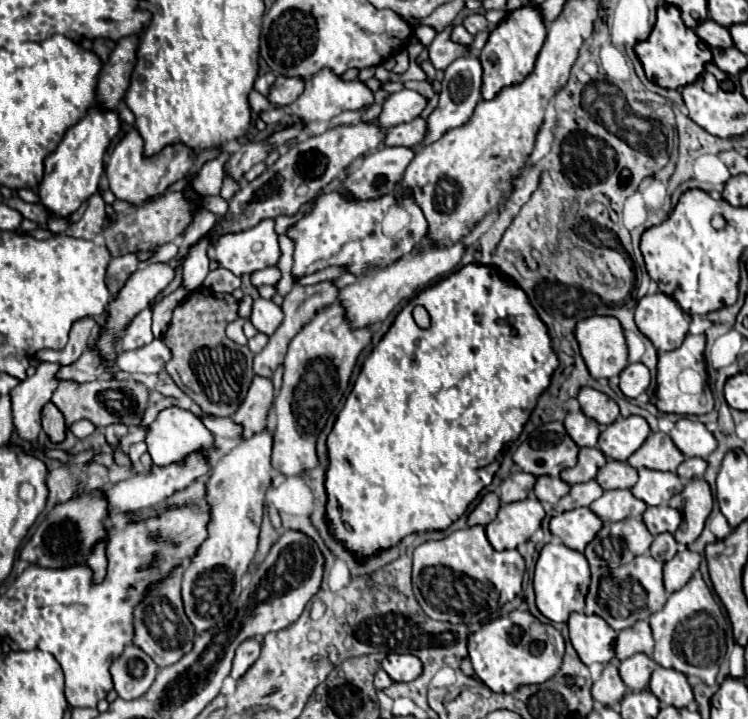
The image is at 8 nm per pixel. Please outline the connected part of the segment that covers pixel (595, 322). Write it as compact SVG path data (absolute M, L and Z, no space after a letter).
M588 317L576 325L580 353L594 379L620 375L628 365L628 351L622 325L616 317Z

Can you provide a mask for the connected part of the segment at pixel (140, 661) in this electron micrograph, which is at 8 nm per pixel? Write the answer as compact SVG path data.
M126 645L122 655L110 665L114 691L122 699L142 697L154 683L156 673L158 667L154 661L136 645Z

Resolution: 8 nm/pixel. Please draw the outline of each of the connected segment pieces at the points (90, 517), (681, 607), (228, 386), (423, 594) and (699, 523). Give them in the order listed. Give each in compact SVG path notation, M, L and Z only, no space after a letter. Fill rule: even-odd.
M92 489L78 493L76 497L54 505L54 509L42 519L36 527L36 533L20 551L20 559L26 563L46 567L46 569L64 569L70 565L90 565L94 581L102 581L106 575L106 501L102 501L102 489Z
M700 571L678 591L672 593L662 611L650 615L650 629L654 637L654 655L652 659L666 667L676 669L684 675L696 675L706 685L716 683L718 667L726 653L726 619L714 601L710 589L706 587Z
M200 287L200 289L192 291L174 309L170 327L168 327L168 331L164 333L164 339L162 339L172 351L172 361L166 365L166 371L176 379L178 387L182 387L182 383L184 383L182 389L188 389L188 395L200 405L200 409L206 415L212 415L212 417L232 417L236 413L236 409L242 405L242 401L248 393L250 381L254 377L254 373L252 373L252 359L254 359L252 351L244 345L234 343L224 333L226 325L232 323L234 319L238 319L238 301L232 295L214 293L210 289Z
M482 525L466 527L460 531L452 531L444 539L438 541L424 541L414 549L414 569L412 569L412 583L414 595L420 603L422 611L436 621L450 621L450 623L488 623L500 615L500 599L502 605L512 601L522 590L524 577L524 559L518 551L496 551L488 539Z
M702 477L688 481L682 493L670 499L670 507L682 513L682 525L676 529L674 537L682 545L690 545L698 539L704 523L712 511L712 491Z

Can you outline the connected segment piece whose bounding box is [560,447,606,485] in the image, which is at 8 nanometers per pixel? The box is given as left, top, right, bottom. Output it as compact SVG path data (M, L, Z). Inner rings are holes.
M580 449L578 455L578 463L570 469L564 469L560 473L562 481L566 481L568 485L576 485L576 483L586 483L590 479L596 477L598 469L606 465L606 457L600 449Z

